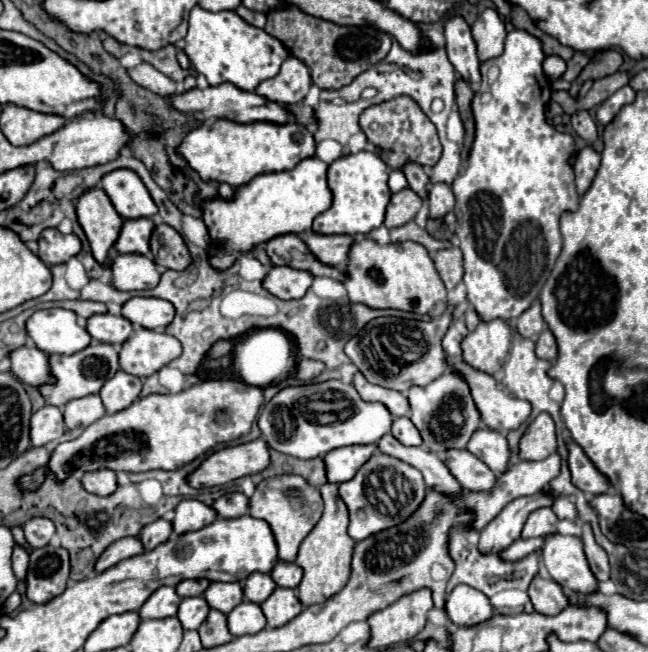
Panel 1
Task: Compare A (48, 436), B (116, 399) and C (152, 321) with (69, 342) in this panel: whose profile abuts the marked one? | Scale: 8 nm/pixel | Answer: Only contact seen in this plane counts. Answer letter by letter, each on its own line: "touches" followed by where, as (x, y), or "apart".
A: apart
B: apart
C: apart

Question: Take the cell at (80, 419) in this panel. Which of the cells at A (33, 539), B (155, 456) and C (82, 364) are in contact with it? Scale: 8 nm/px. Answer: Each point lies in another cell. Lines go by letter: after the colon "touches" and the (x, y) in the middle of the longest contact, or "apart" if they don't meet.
A: apart
B: touches (93, 422)
C: touches (80, 397)

